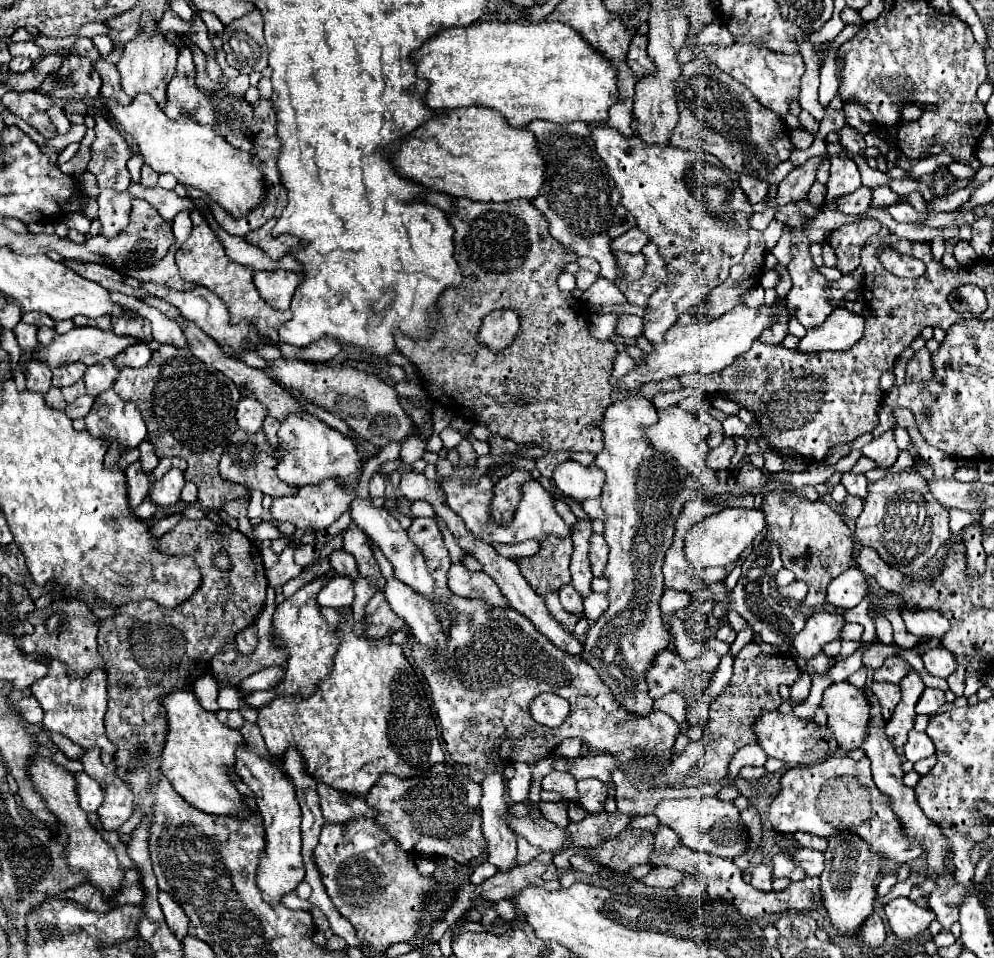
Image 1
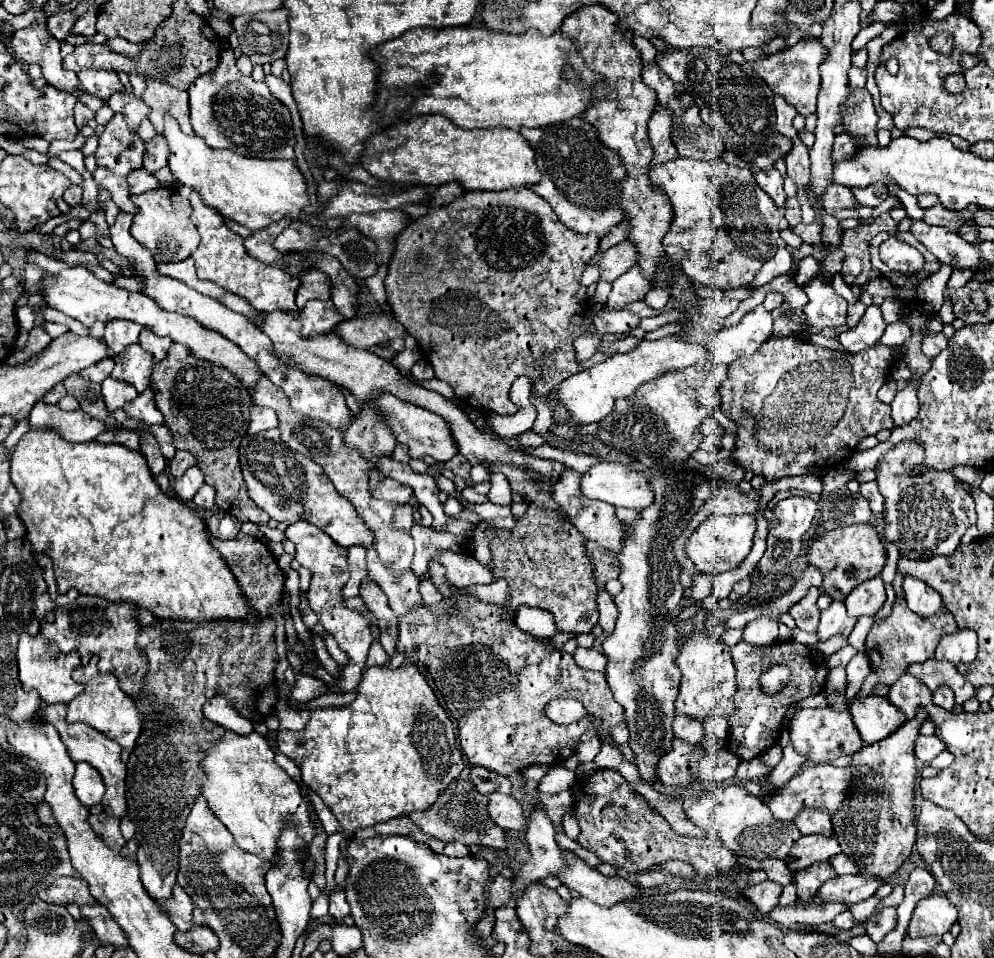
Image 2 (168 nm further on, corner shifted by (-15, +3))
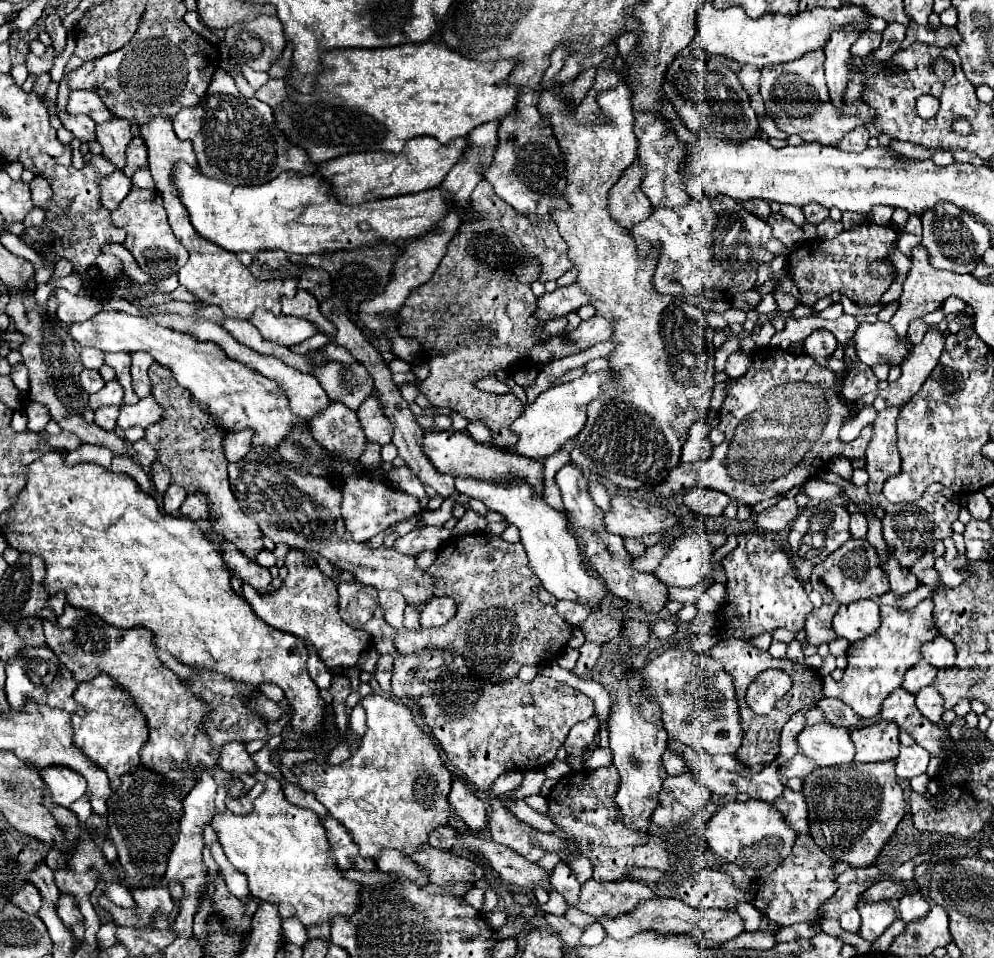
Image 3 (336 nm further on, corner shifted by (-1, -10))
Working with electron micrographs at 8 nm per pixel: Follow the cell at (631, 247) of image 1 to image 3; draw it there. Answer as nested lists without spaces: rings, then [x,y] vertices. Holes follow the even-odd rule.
[[[572,283],[570,287],[562,287],[562,289],[556,289],[554,293],[542,295],[538,299],[538,309],[534,311],[534,317],[546,323],[550,319],[568,315],[586,303],[588,299],[586,295],[582,295],[582,289],[576,283]]]

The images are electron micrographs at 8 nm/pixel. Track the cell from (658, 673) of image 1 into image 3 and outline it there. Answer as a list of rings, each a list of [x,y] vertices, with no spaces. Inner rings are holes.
[[[668,649],[656,659],[652,659],[640,673],[648,695],[662,709],[662,723],[670,739],[690,745],[694,749],[704,749],[710,755],[734,755],[742,747],[742,735],[744,735],[744,729],[740,725],[742,723],[740,709],[734,695],[734,683],[724,669],[714,671],[712,667],[714,665],[708,655],[700,655],[692,649]]]

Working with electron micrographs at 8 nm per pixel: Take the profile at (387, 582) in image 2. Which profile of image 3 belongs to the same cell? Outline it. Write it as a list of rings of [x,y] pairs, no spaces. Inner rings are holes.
[[[464,535],[454,537],[446,545],[438,549],[436,561],[426,569],[428,575],[436,577],[434,595],[436,597],[452,597],[458,603],[458,615],[446,623],[446,627],[436,629],[406,629],[396,633],[396,649],[402,655],[418,655],[426,649],[446,649],[466,659],[472,675],[486,679],[488,683],[504,683],[518,675],[522,665],[544,665],[556,659],[566,643],[572,637],[574,627],[564,621],[552,605],[546,605],[538,599],[536,591],[540,587],[536,575],[528,567],[528,557],[522,543],[506,543],[502,537],[478,537]]]

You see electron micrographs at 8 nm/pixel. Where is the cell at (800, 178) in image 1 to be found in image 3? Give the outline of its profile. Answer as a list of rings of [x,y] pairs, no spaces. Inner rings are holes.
[[[856,127],[854,131],[850,131],[850,133],[844,135],[844,139],[838,143],[838,149],[847,152],[862,153],[868,147],[868,139],[870,139],[868,129],[866,127]]]

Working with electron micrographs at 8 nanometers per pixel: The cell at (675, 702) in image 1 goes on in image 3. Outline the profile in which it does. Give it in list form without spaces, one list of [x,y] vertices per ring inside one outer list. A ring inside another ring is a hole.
[[[672,751],[664,753],[664,767],[666,767],[666,773],[670,777],[682,775],[682,771],[686,771],[686,763],[682,761],[682,757],[676,757]]]

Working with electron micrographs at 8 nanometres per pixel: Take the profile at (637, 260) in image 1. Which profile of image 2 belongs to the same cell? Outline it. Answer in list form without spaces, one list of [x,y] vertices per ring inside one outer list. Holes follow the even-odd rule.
[[[632,266],[624,276],[616,278],[612,282],[612,292],[608,296],[608,306],[612,308],[622,308],[634,300],[642,300],[646,292],[652,288],[650,280],[646,278],[644,272],[640,272],[640,266]]]

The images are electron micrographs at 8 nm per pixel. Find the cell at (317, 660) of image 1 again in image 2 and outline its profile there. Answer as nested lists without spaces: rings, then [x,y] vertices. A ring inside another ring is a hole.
[[[304,520],[290,524],[284,534],[288,540],[296,544],[296,560],[314,572],[312,584],[310,584],[310,608],[316,612],[326,632],[334,636],[338,646],[348,654],[348,664],[340,666],[340,674],[336,676],[336,692],[338,694],[354,692],[360,684],[360,676],[366,666],[366,656],[368,656],[368,646],[372,644],[372,634],[368,628],[368,620],[356,610],[346,608],[342,602],[342,588],[350,578],[348,550],[344,550],[342,546],[336,546],[336,542],[328,538],[328,534],[324,534],[320,528]]]

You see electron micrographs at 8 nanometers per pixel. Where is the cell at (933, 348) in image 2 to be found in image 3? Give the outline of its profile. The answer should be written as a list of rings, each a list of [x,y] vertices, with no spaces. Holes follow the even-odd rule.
[[[914,319],[912,323],[910,323],[910,327],[908,327],[908,339],[914,343],[914,345],[918,345],[920,341],[922,341],[922,337],[924,337],[924,333],[926,333],[926,323],[922,321],[922,319]]]

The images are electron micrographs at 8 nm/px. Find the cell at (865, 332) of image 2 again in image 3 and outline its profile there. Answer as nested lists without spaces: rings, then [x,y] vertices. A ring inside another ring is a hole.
[[[860,323],[854,339],[858,359],[868,367],[878,363],[902,365],[908,357],[908,341],[898,339],[890,323]]]

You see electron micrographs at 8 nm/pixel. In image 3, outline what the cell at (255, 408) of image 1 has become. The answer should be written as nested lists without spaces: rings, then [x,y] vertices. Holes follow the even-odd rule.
[[[238,431],[238,433],[228,433],[226,439],[222,441],[222,447],[224,447],[224,455],[226,455],[226,461],[230,463],[236,463],[240,459],[246,457],[246,453],[252,449],[252,431]]]

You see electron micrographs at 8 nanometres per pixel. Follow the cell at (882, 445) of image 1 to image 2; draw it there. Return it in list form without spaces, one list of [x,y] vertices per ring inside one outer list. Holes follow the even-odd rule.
[[[910,378],[908,386],[896,394],[892,400],[892,420],[896,426],[906,426],[918,416],[918,398],[916,398],[916,382]]]

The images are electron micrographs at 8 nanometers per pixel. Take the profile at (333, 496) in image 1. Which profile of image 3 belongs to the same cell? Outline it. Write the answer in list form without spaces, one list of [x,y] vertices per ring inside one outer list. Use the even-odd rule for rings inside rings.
[[[368,397],[358,409],[358,419],[368,441],[376,441],[380,445],[388,445],[392,441],[392,423],[384,417],[378,399]]]

